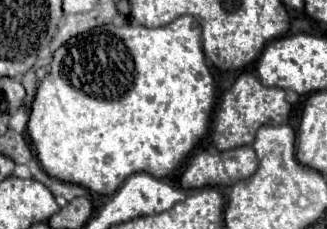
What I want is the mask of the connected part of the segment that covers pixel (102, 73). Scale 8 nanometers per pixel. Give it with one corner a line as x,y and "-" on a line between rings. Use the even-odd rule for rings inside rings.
180,16
160,28
104,24
70,38
54,52
50,72
38,84
26,130
50,176
112,196
136,172
164,178
176,170
208,132
212,106
214,80
204,60
200,24
194,16
-
122,42
132,60
122,56

